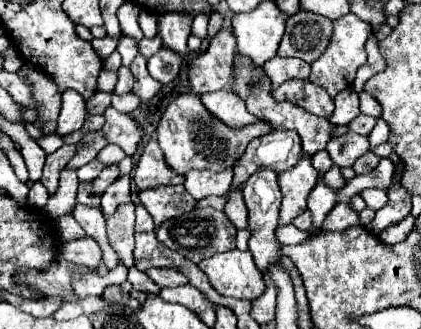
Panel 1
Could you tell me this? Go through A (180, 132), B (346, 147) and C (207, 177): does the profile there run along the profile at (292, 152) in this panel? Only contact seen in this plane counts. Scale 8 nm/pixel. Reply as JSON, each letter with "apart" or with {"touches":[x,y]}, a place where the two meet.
{"A":{"touches":[247,145]},"B":"apart","C":{"touches":[232,178]}}

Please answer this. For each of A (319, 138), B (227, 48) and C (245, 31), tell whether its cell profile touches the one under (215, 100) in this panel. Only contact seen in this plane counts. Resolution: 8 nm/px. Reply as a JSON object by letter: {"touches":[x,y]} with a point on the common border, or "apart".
{"A":{"touches":[245,103]},"B":{"touches":[213,91]},"C":"apart"}

